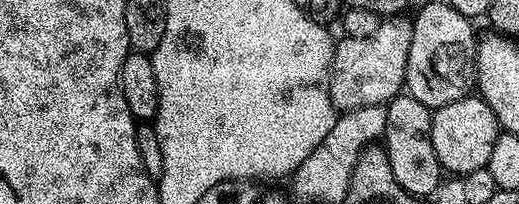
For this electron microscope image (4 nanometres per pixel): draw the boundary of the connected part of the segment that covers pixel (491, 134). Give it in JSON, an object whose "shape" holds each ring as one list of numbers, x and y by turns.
{"shape":[[470,94,459,98,459,102,447,102,447,106,433,112,431,146,435,146,442,169,446,173,454,172,454,177,460,178,471,174,471,170,488,168,498,131,499,125,491,106,487,106,480,95]]}

